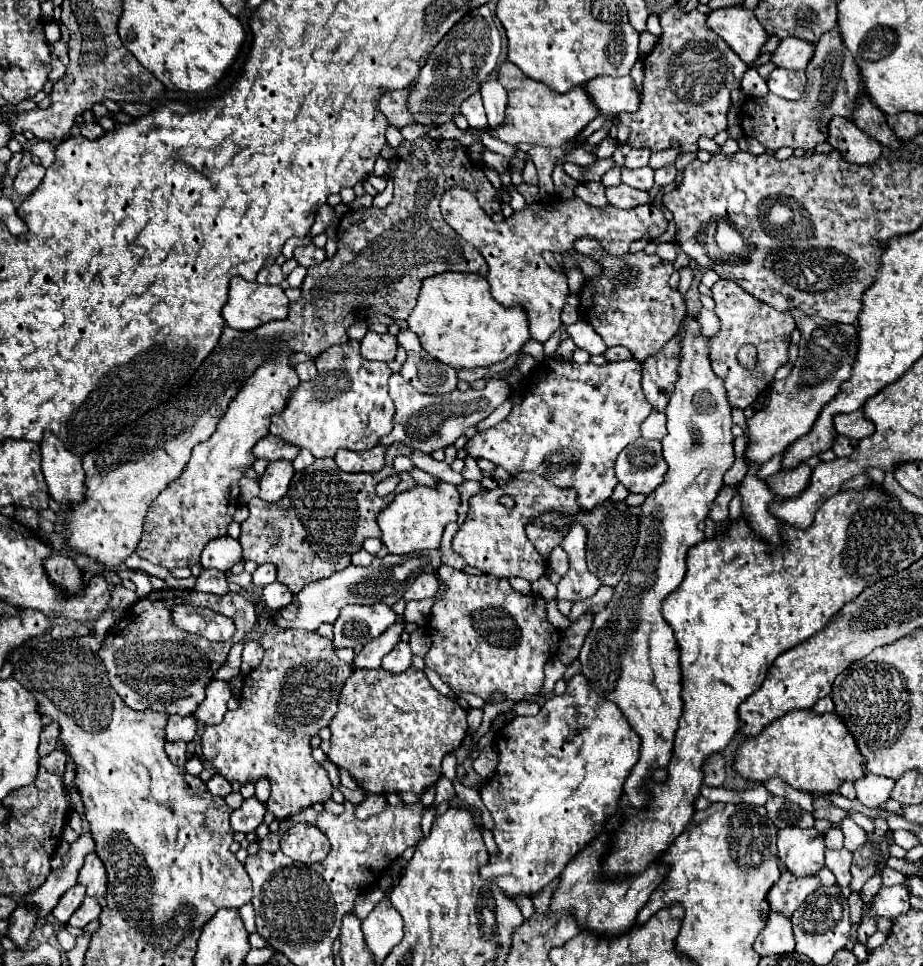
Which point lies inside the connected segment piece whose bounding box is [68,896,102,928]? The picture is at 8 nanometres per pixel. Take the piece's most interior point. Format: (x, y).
(90, 910)

